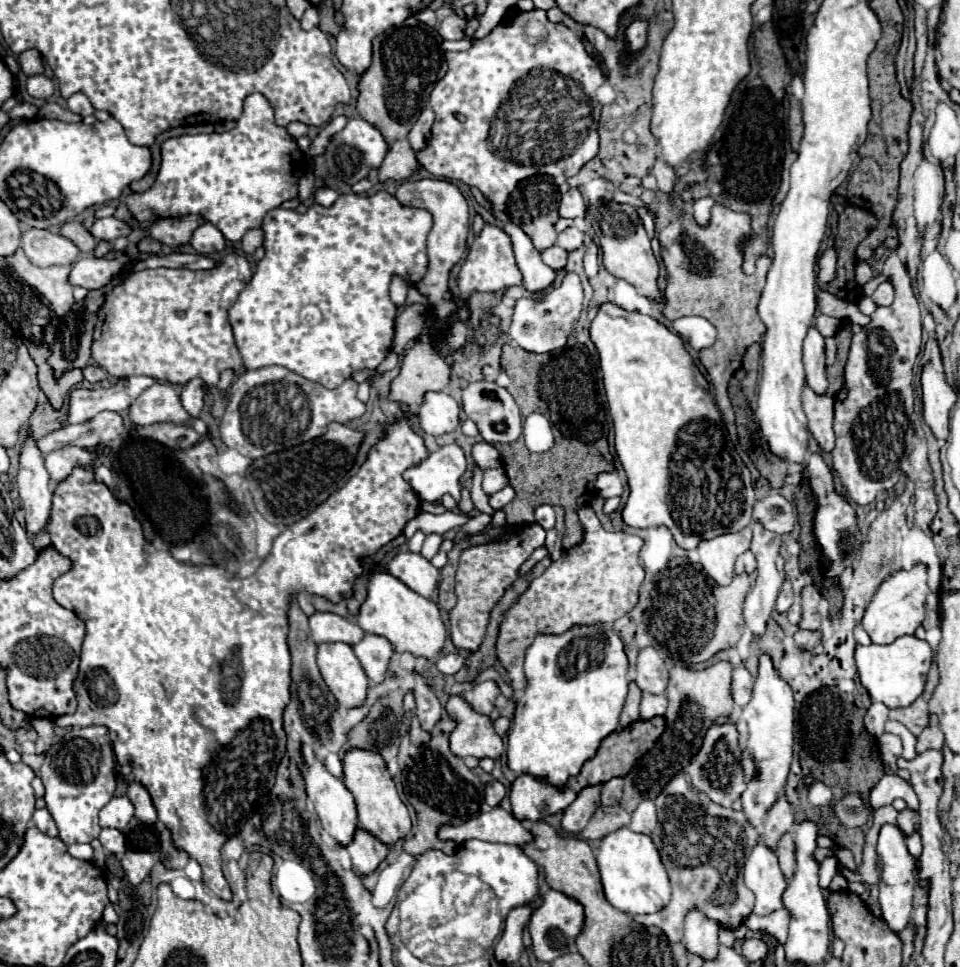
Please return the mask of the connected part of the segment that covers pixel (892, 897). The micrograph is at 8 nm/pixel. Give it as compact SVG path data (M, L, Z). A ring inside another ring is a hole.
M883 824L879 830L877 872L879 872L879 904L883 910L883 920L889 924L893 932L899 932L911 920L913 888L917 884L917 878L915 878L915 860L907 850L903 832L895 824Z

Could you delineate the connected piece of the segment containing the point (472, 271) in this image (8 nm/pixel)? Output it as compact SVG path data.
M491 224L483 226L481 236L469 248L469 254L467 254L465 264L461 266L457 284L459 284L459 292L465 294L467 298L473 292L497 292L497 290L505 290L505 288L523 284L521 282L521 272L515 264L511 240L499 226L491 226Z

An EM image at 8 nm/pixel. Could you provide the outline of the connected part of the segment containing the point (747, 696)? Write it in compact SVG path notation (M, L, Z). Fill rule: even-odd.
M739 666L733 670L733 700L737 706L745 706L751 700L751 692L753 692L753 676L749 674L749 670L745 666Z

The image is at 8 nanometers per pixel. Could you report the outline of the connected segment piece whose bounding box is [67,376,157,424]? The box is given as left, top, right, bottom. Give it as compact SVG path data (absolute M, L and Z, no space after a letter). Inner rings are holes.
M133 376L123 378L117 384L109 388L95 388L95 390L73 390L71 402L69 402L69 420L67 424L79 424L93 416L97 416L103 410L111 412L123 412L127 410L133 400L153 386L157 380L151 376Z

